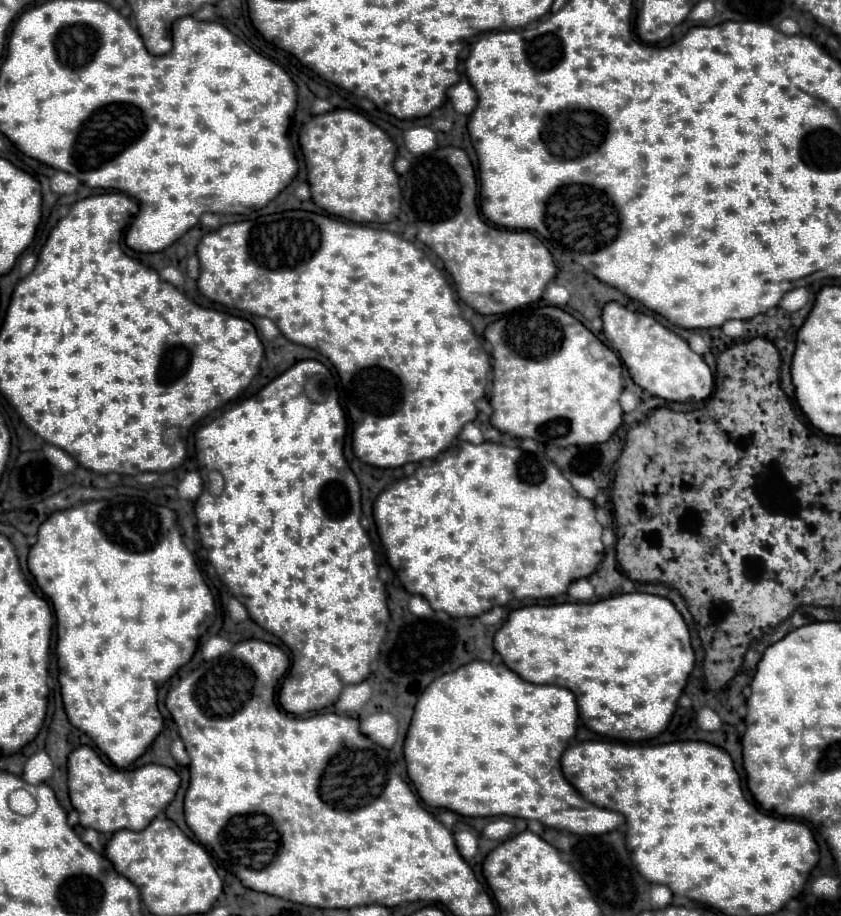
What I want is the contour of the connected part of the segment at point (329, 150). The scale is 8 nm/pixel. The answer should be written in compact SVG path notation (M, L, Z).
M331 110L327 114L313 116L299 136L299 146L305 156L307 166L307 182L311 188L313 202L325 212L353 220L357 224L385 224L391 222L399 214L399 176L393 170L393 158L397 154L391 138L369 122L363 114L355 110Z

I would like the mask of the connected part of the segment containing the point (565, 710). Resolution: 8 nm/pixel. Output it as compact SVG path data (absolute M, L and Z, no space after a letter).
M475 660L455 672L447 672L447 676L439 676L439 680L433 680L417 698L403 744L407 774L427 806L449 808L471 818L515 816L537 820L549 828L569 830L579 836L605 834L623 824L623 816L583 800L561 774L559 758L567 748L567 740L575 734L575 726L577 704L571 690L561 686L537 686L521 680L505 664L491 666L489 662Z

